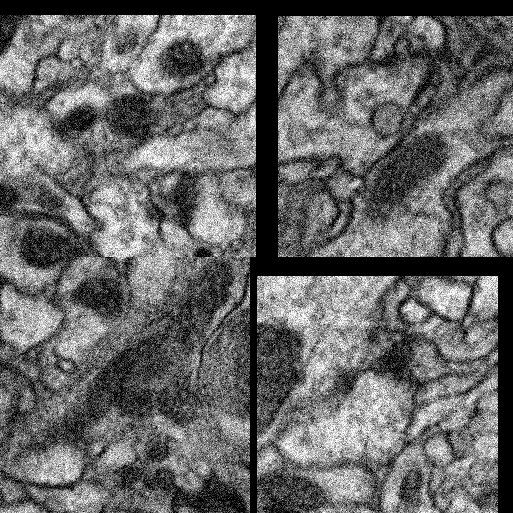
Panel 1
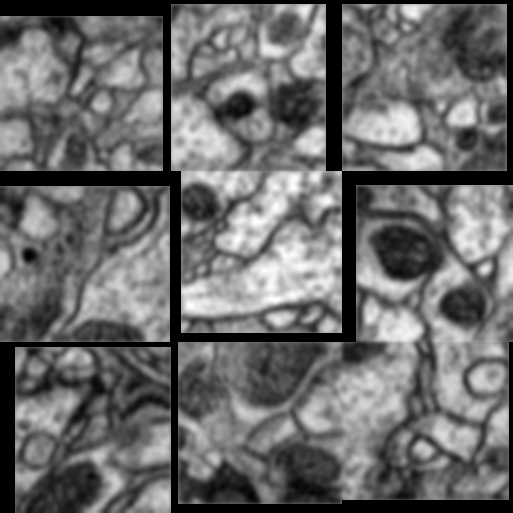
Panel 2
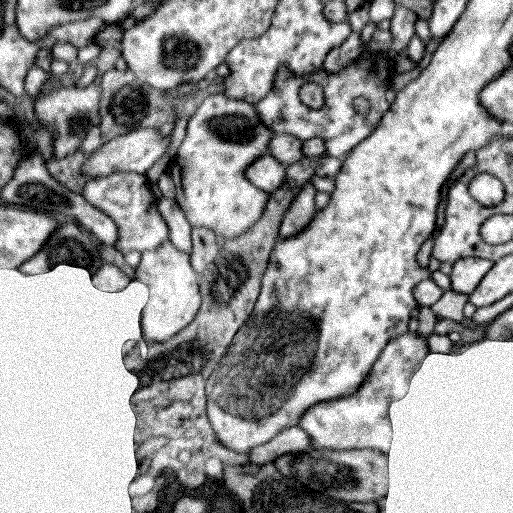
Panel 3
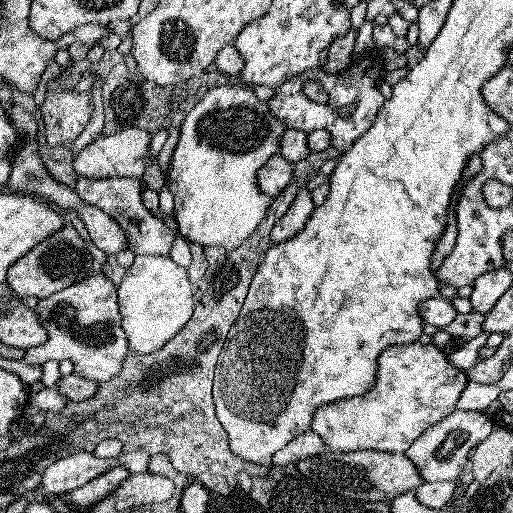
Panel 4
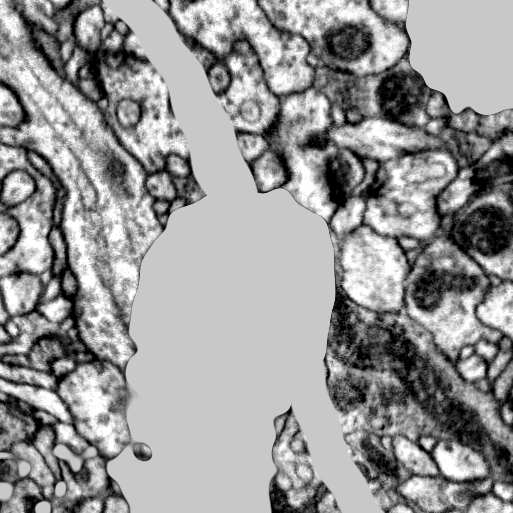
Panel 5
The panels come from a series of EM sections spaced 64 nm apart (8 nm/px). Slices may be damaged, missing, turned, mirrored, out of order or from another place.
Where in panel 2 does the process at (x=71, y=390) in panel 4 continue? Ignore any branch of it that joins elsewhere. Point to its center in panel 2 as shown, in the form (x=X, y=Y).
(x=385, y=32)

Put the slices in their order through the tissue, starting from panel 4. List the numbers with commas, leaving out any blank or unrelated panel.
4, 3, 5, 1, 2

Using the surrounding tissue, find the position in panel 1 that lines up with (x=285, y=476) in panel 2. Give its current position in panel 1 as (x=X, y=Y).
(x=263, y=505)

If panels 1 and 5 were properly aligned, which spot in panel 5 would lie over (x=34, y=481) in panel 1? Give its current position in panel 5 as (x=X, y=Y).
(x=485, y=475)

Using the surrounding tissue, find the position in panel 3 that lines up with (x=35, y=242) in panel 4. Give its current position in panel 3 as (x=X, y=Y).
(x=46, y=247)

